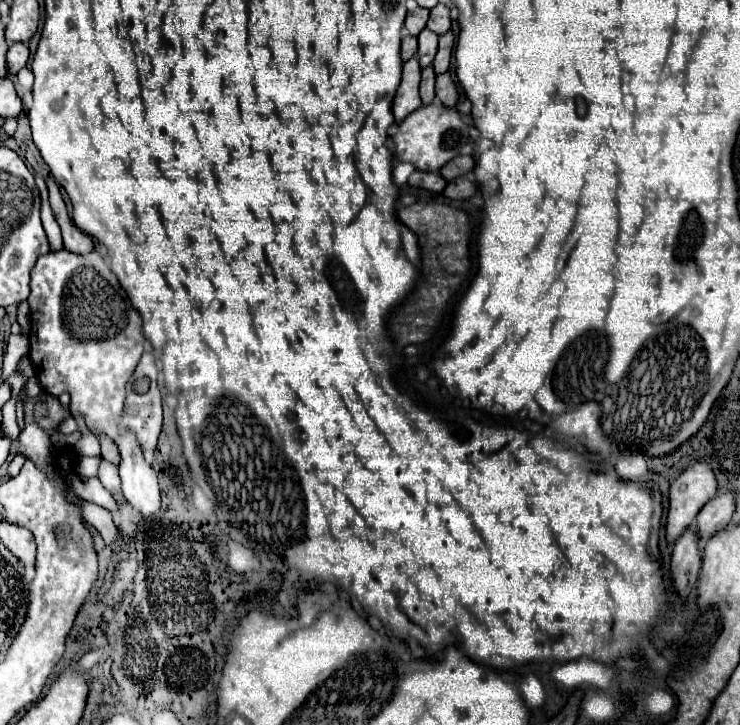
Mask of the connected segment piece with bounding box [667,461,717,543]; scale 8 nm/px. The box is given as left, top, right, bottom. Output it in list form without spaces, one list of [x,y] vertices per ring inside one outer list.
[[[695,461],[671,483],[667,541],[675,541],[697,517],[701,507],[717,493],[717,479],[707,461]]]

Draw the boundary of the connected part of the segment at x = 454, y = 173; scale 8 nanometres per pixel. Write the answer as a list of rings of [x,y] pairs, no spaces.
[[[459,155],[455,157],[451,163],[447,163],[439,173],[451,181],[451,179],[457,179],[457,177],[463,177],[463,175],[469,175],[475,167],[475,157],[473,155]]]

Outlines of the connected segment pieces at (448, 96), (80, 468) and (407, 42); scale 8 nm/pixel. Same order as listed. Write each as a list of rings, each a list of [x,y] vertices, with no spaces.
[[[443,73],[443,75],[437,75],[437,85],[435,85],[435,91],[437,91],[437,99],[447,105],[447,107],[455,107],[457,101],[459,101],[459,91],[451,79],[451,73]]]
[[[79,457],[77,461],[77,473],[81,477],[95,477],[97,469],[99,469],[101,457]]]
[[[407,35],[403,39],[403,43],[401,43],[401,57],[403,57],[403,61],[409,61],[415,53],[417,53],[417,37]]]

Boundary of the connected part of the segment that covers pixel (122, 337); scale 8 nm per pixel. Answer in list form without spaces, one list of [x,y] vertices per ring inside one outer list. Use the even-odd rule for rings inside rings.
[[[65,249],[59,253],[51,251],[39,257],[39,263],[35,265],[35,271],[31,275],[31,295],[27,303],[31,307],[29,359],[33,363],[41,387],[51,395],[61,395],[63,391],[67,391],[71,395],[71,413],[83,415],[91,431],[105,433],[119,445],[119,477],[125,499],[131,503],[135,511],[141,513],[143,519],[157,519],[161,511],[161,491],[157,475],[151,469],[151,465],[147,465],[143,453],[139,453],[135,437],[131,437],[131,433],[121,433],[117,427],[119,417],[123,413],[125,385],[143,355],[145,337],[141,333],[141,317],[137,309],[131,305],[115,273],[109,269],[107,261],[97,251],[89,255],[71,255]]]

